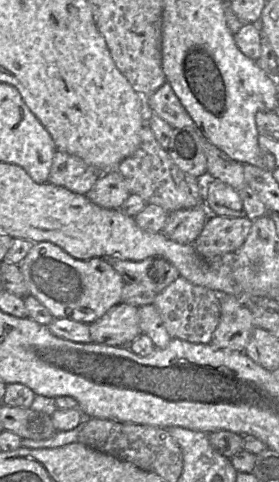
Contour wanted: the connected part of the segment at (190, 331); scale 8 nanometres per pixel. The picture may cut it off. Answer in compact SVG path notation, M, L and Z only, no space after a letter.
M179 277L163 291L157 293L152 304L161 314L171 338L179 338L191 343L210 343L221 318L221 296L183 277Z

